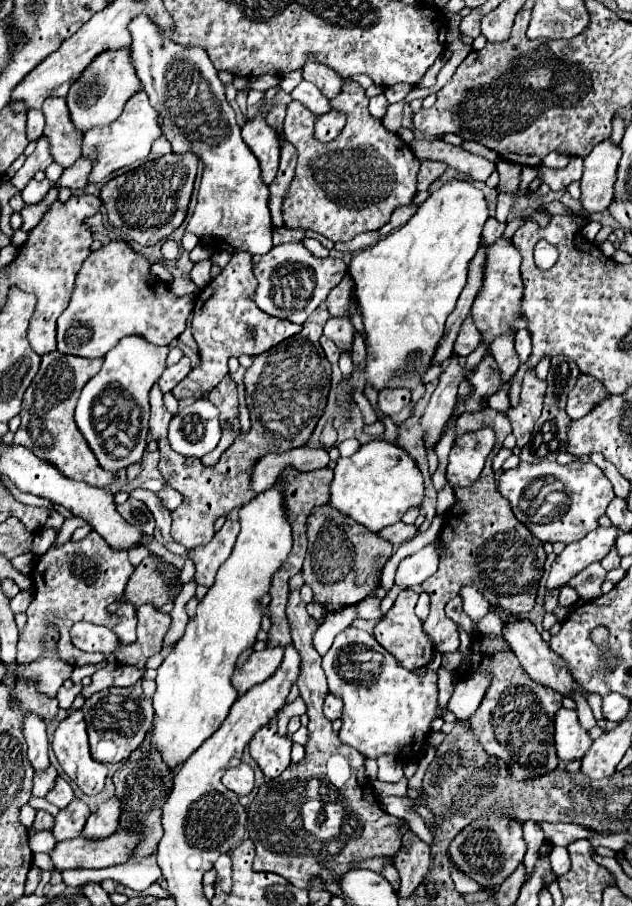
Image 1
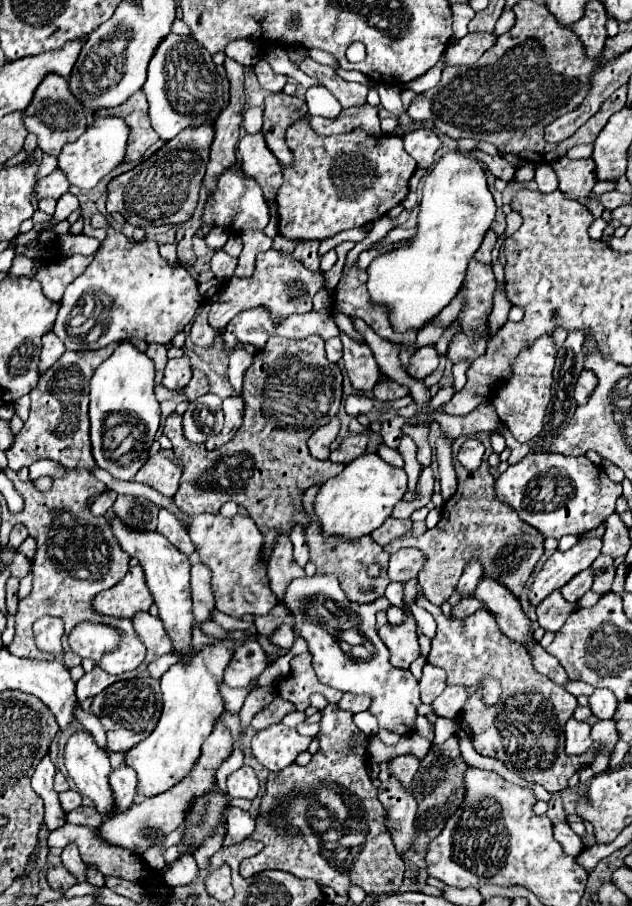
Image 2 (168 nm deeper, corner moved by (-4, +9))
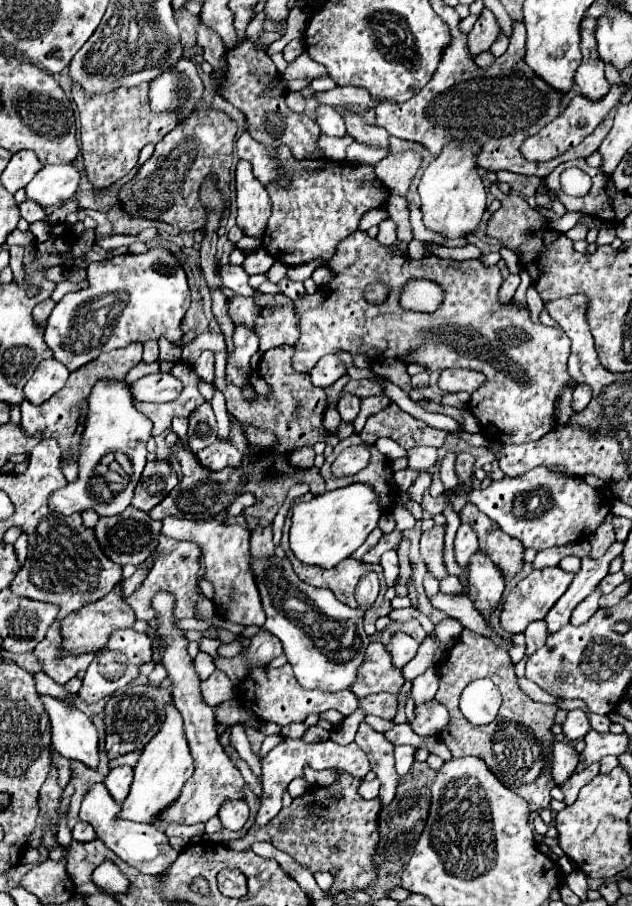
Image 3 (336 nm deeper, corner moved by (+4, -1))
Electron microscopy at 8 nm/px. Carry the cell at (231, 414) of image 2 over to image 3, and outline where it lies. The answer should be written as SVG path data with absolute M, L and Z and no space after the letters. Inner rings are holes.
M217 440L211 446L199 450L197 462L207 470L223 470L223 468L239 468L243 456L231 444L231 440Z

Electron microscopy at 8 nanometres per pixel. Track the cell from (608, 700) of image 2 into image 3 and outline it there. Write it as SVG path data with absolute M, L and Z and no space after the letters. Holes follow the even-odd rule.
M583 710L567 712L567 718L563 720L561 728L563 728L563 734L567 740L579 740L591 730L589 722L587 722L587 714Z

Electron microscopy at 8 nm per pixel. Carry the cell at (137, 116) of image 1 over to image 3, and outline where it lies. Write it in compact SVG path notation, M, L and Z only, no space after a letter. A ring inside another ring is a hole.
M75 164L71 166L43 166L37 176L25 186L27 200L49 208L61 206L69 200L79 186L79 172Z

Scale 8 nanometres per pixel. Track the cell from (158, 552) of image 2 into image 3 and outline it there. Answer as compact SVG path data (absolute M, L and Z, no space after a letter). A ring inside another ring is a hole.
M161 592L153 598L153 608L157 610L157 618L161 622L161 626L157 628L157 632L165 638L165 650L163 650L163 658L161 664L167 670L169 680L173 682L171 690L173 690L173 702L175 708L181 712L183 722L185 722L185 738L189 742L191 748L191 756L195 760L195 772L189 778L189 782L185 782L183 792L181 792L181 800L177 800L169 810L165 810L165 822L157 822L157 828L165 828L171 822L177 824L197 824L197 822L207 822L209 818L213 818L217 814L217 810L229 802L229 800L243 800L245 792L245 780L241 776L241 772L235 768L235 764L231 762L231 758L225 754L223 746L217 740L217 720L213 714L211 706L205 706L201 692L199 692L199 676L193 668L193 660L189 658L185 646L187 640L183 638L183 630L179 630L175 626L175 618L173 618L173 596Z

